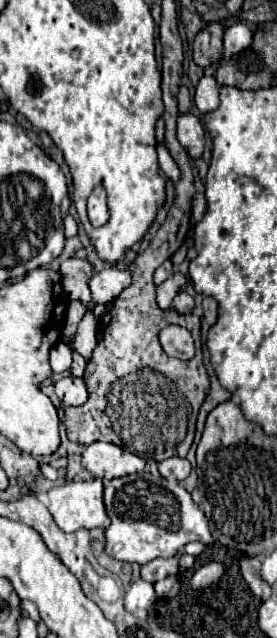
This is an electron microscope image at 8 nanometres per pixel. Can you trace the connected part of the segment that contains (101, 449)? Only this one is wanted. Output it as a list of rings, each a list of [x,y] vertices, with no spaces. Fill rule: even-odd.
[[[92,442],[82,452],[82,466],[96,478],[120,478],[126,474],[142,472],[146,462],[110,442]]]

